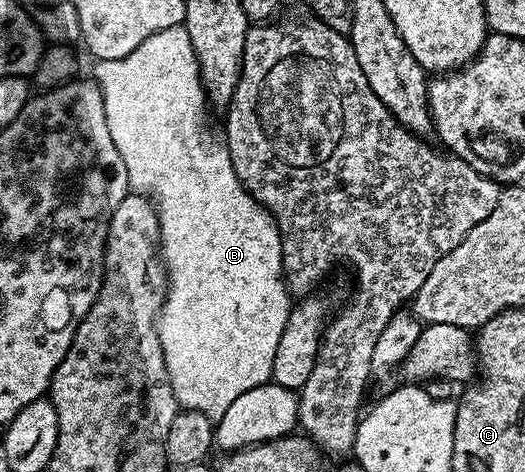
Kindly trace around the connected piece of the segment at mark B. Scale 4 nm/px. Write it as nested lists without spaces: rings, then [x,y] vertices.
[[[185,26],[160,29],[152,33],[148,41],[136,45],[136,49],[128,53],[128,57],[100,59],[93,65],[95,67],[92,79],[102,91],[104,113],[108,117],[108,133],[112,133],[112,141],[116,141],[116,149],[120,149],[120,157],[124,157],[124,169],[128,169],[130,191],[135,195],[145,195],[158,210],[160,254],[166,265],[168,280],[166,300],[162,306],[162,312],[158,315],[158,336],[160,345],[164,349],[164,361],[168,369],[172,393],[178,399],[179,408],[199,411],[207,415],[209,419],[217,421],[220,417],[224,417],[228,405],[232,405],[232,401],[236,401],[240,393],[248,393],[248,389],[271,382],[272,379],[272,361],[276,357],[276,345],[280,345],[280,333],[284,333],[284,325],[292,310],[292,296],[286,285],[286,276],[282,273],[282,238],[278,223],[240,181],[225,142],[219,136],[217,139],[206,128],[206,107],[208,108],[206,88],[202,85],[198,54],[192,49],[192,37],[188,37]]]

